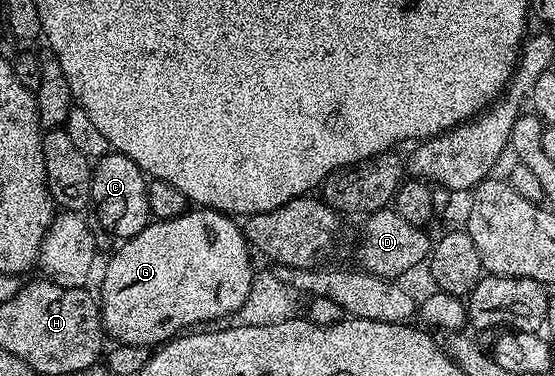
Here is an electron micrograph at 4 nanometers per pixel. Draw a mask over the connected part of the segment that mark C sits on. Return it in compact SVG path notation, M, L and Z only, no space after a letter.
M109 151L94 162L91 171L91 205L101 226L119 239L137 235L152 220L147 198L148 178L129 159L120 153Z

